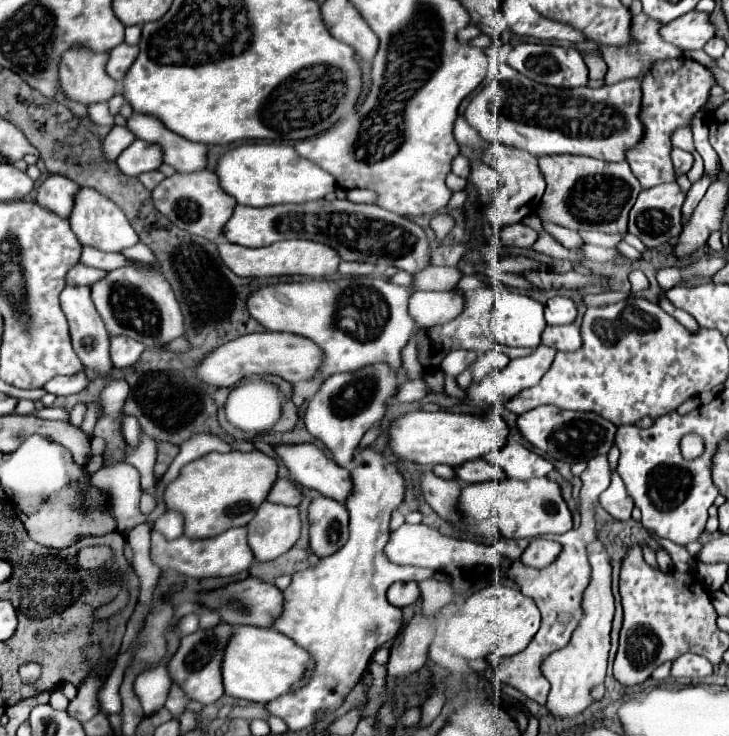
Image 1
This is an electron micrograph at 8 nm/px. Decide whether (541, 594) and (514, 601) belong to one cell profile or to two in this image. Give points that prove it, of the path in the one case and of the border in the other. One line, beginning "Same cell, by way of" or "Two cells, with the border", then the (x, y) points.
Two cells, with the border (509, 656), (520, 653), (531, 643), (530, 641), (538, 632), (541, 623), (541, 613), (535, 601), (531, 597), (525, 597), (521, 591)

